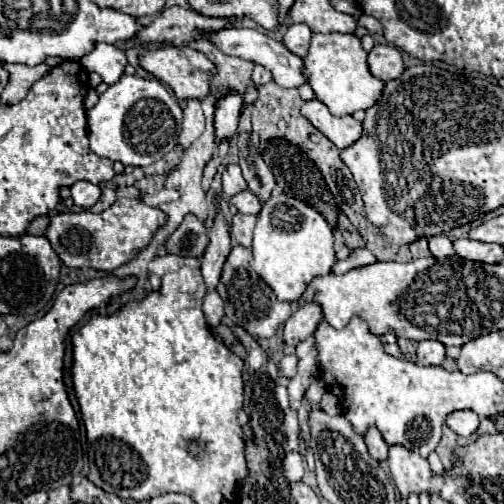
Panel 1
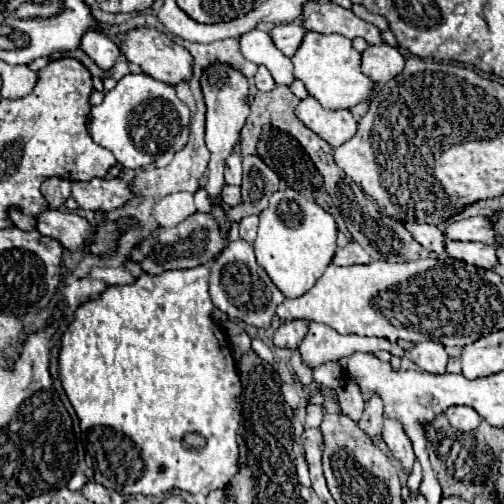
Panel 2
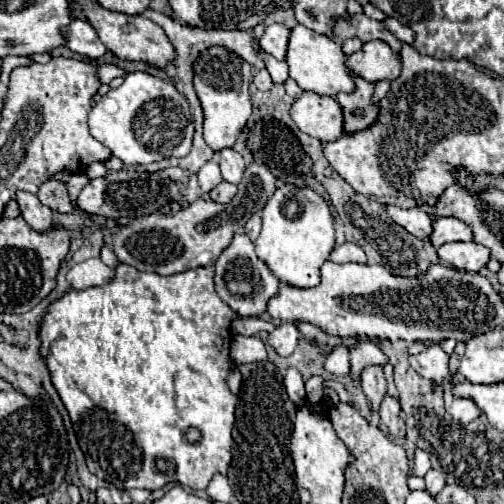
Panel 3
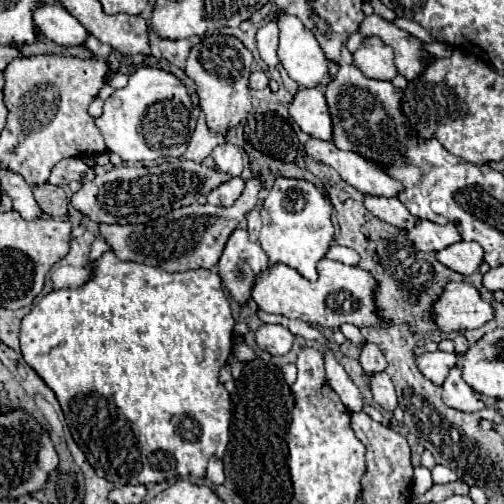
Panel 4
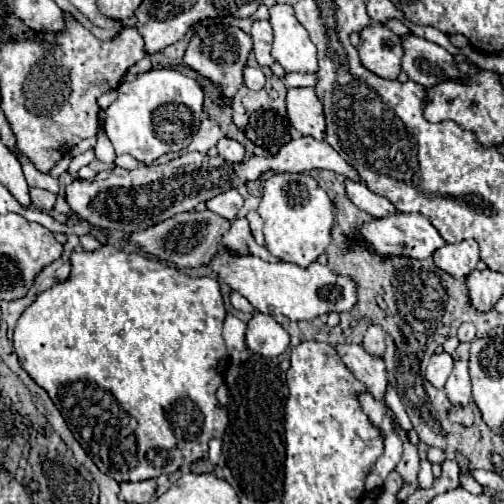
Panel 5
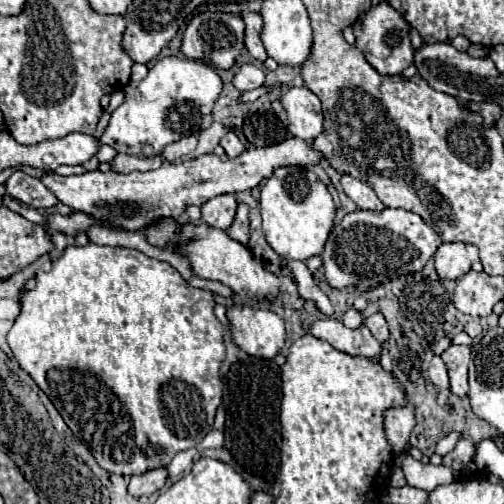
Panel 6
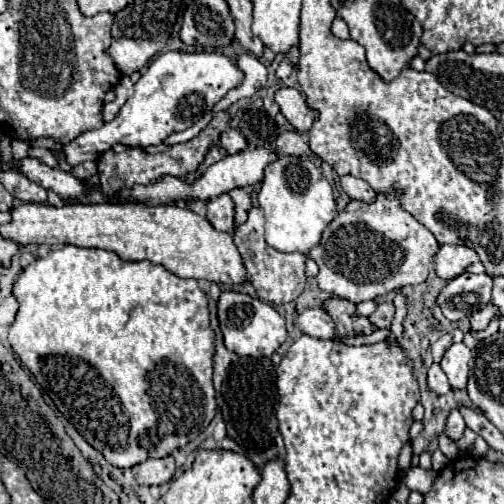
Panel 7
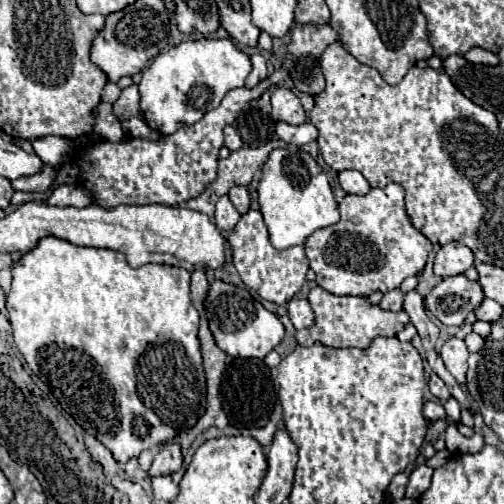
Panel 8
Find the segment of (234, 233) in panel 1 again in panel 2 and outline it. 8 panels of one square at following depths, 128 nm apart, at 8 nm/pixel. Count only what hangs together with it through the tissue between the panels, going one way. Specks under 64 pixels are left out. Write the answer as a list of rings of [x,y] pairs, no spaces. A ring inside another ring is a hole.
[[[246,216],[238,222],[240,226],[240,238],[252,244],[256,240],[256,230],[258,230],[258,216]]]

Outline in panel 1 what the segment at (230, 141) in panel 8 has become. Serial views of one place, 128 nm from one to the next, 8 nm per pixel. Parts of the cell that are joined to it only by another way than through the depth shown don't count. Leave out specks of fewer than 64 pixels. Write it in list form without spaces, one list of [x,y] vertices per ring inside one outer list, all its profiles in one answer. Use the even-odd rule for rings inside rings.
[[[234,164],[234,166],[228,166],[224,170],[224,174],[222,174],[222,186],[224,186],[224,194],[228,198],[232,198],[234,194],[244,192],[248,188],[248,184],[246,184],[242,172],[240,172],[240,166]]]

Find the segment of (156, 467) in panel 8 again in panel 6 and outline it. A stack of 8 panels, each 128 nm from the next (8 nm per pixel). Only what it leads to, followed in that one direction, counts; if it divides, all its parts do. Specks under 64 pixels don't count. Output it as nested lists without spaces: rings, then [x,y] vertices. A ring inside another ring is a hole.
[[[158,468],[158,470],[152,470],[152,472],[140,474],[140,476],[132,476],[130,482],[128,482],[128,492],[136,498],[142,498],[142,496],[148,498],[164,486],[166,478],[168,478],[166,468]]]

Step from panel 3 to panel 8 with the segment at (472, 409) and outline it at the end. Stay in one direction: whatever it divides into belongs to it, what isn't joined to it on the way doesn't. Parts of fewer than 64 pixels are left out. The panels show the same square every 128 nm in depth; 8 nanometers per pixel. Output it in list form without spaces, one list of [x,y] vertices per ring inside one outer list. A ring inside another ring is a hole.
[[[450,338],[444,342],[442,350],[440,350],[440,358],[444,360],[448,372],[456,378],[458,384],[466,382],[466,370],[468,370],[468,348],[464,344],[464,340],[458,338]]]

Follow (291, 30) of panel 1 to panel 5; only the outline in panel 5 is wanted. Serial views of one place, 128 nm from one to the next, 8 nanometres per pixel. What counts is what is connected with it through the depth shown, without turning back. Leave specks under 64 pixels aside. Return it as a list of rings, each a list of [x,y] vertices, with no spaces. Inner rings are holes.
[[[256,20],[252,26],[252,42],[254,54],[260,66],[272,66],[274,58],[270,54],[272,48],[272,26],[268,20]]]

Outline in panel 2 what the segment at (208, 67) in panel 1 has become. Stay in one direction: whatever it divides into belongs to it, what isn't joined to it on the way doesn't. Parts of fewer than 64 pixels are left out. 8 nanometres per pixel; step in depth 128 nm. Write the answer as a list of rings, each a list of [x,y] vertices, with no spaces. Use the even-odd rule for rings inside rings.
[[[136,28],[136,30],[128,32],[126,36],[122,36],[120,50],[122,50],[122,54],[126,56],[128,62],[140,66],[140,70],[144,74],[148,74],[148,76],[152,76],[160,82],[176,86],[176,84],[192,78],[192,62],[194,62],[192,54],[184,46],[178,46],[164,32],[158,32],[154,28]]]

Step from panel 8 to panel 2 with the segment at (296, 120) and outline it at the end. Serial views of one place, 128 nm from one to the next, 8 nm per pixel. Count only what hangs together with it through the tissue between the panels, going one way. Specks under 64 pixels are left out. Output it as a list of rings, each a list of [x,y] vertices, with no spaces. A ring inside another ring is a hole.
[[[312,96],[300,100],[296,106],[296,116],[330,146],[340,146],[356,134],[356,120],[350,110],[330,112]]]

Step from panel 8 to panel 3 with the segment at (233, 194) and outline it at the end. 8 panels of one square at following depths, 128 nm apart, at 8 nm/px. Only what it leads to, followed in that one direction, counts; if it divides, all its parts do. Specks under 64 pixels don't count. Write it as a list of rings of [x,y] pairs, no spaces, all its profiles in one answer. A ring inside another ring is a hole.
[[[236,234],[214,266],[216,266],[214,284],[218,296],[242,318],[260,316],[262,312],[266,312],[268,300],[278,294],[280,282],[276,280],[276,276],[272,276],[272,272],[268,272],[268,266],[262,260],[258,260],[258,256],[254,254],[254,244],[246,234]]]

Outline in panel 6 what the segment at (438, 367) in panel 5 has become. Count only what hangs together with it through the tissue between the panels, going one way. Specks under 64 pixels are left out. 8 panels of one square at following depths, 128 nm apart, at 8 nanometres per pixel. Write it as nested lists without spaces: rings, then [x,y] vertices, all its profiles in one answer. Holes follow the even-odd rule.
[[[434,356],[428,368],[428,378],[434,386],[438,388],[448,388],[448,372],[446,372],[446,364],[440,356]]]

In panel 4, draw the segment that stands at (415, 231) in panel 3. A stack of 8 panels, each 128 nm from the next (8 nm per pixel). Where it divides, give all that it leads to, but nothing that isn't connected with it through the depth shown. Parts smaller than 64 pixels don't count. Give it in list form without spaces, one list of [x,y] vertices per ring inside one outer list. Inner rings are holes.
[[[364,196],[366,208],[380,220],[398,226],[398,228],[412,228],[416,224],[416,218],[408,212],[408,208],[398,198],[378,198],[378,196]]]

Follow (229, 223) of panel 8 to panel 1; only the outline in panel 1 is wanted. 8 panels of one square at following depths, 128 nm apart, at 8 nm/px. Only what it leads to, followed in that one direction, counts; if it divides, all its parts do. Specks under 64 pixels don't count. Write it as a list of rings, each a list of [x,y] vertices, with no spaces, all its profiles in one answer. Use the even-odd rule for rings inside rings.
[[[248,190],[236,194],[230,202],[232,202],[232,204],[238,208],[238,212],[242,212],[242,214],[256,214],[256,216],[258,216],[258,212],[260,212],[260,208],[262,208],[260,198],[258,198],[256,194],[248,192]]]

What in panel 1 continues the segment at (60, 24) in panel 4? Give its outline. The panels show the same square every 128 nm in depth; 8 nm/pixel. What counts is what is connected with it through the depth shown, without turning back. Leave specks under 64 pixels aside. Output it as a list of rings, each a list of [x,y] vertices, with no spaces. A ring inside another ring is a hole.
[[[100,42],[100,44],[96,44],[96,48],[88,56],[84,56],[80,60],[80,64],[88,72],[100,74],[106,84],[116,84],[122,78],[124,66],[128,64],[128,60],[126,60],[124,50],[120,50],[118,46]]]

